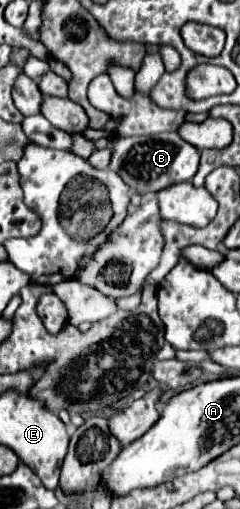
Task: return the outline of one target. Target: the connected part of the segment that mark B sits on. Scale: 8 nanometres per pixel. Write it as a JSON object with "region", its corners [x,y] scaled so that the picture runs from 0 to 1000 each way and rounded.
{"region":[[[658,261],[617,269],[500,269],[467,281],[467,312],[450,332],[492,340],[558,379],[658,379],[750,356],[792,356],[825,336],[833,297],[792,289],[742,261]]]}

